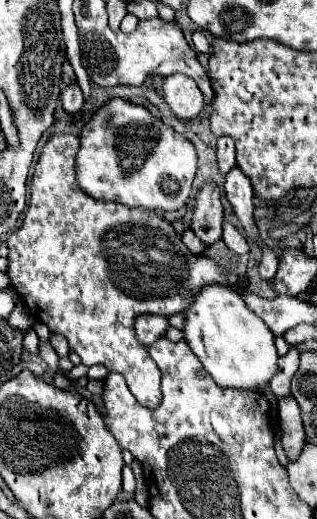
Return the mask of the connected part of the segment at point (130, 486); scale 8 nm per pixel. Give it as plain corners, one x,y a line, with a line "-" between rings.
124,466
122,476
124,476
124,480
122,480
122,490
128,492
128,494
134,494
134,492
136,492
136,476
134,476
132,468
130,468
130,466

